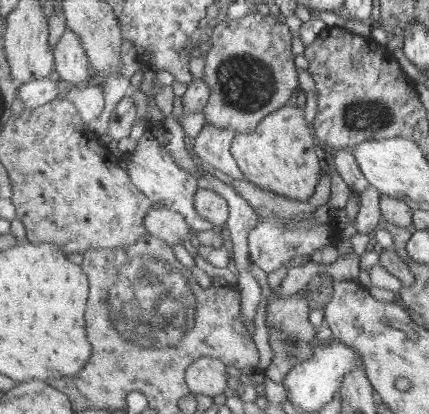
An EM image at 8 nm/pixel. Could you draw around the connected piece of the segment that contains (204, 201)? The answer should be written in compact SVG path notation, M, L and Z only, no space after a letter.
M200 188L194 200L197 213L209 220L217 230L227 227L230 207L223 196L214 189Z

